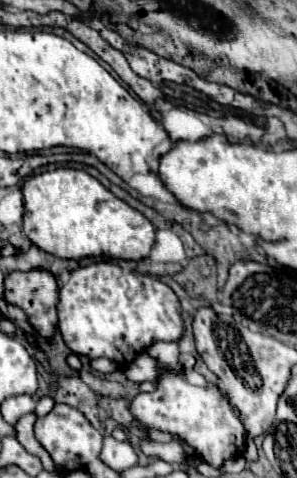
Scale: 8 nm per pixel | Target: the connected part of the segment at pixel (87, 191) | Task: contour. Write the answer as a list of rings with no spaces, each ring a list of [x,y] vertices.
[[[55,169],[31,175],[23,187],[23,231],[33,245],[61,259],[105,257],[145,259],[155,243],[155,227],[95,177],[79,169]]]

